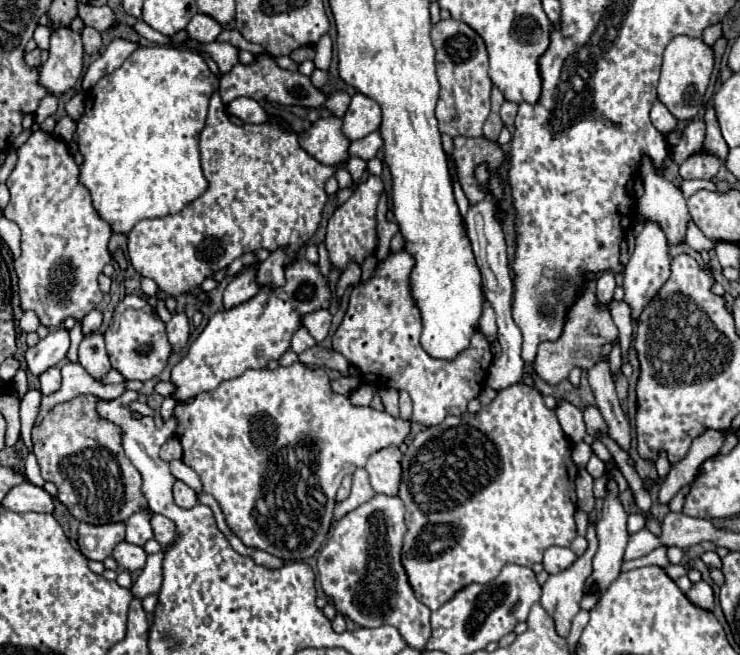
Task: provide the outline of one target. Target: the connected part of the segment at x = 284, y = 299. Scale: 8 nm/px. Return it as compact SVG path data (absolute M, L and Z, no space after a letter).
M306 259L288 265L284 287L262 287L254 299L228 311L218 311L208 321L206 329L172 369L170 381L176 391L170 397L186 401L198 393L214 391L222 381L240 377L246 369L264 369L268 359L280 359L290 349L290 339L302 325L300 317L318 309L328 309L330 299L332 291L328 289L328 281L320 275L318 265Z

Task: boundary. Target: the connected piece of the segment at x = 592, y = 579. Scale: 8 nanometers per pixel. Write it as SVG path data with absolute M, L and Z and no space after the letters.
M614 481L608 483L608 495L604 499L604 507L602 507L602 517L598 519L596 523L596 537L598 537L598 551L592 559L592 573L590 577L586 579L586 585L584 585L584 595L582 595L582 603L580 607L582 609L592 609L596 607L596 603L600 601L600 595L610 587L610 583L614 583L620 575L620 567L622 567L622 561L624 561L624 549L628 545L628 531L626 531L626 519L628 519L628 513L624 511L624 507L618 503L616 499L618 495L618 487Z

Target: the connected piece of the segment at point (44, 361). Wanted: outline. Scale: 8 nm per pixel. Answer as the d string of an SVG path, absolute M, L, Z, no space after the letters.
M66 329L48 333L46 339L38 341L34 347L26 349L24 357L26 357L28 371L34 377L40 377L48 367L58 365L66 357L68 347L70 347L70 337L68 337Z

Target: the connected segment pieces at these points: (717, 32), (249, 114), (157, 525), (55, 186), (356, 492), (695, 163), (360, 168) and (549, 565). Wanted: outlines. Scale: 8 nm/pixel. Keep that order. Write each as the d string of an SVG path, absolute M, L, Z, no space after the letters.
M718 23L718 25L710 25L710 27L704 31L702 41L704 41L708 47L712 47L720 35L722 35L722 27L720 27L720 23Z
M238 97L228 107L230 107L230 113L240 117L244 123L264 123L264 121L268 121L266 111L258 105L258 101L254 101L250 97Z
M154 513L154 515L150 517L150 523L152 523L154 539L156 539L162 547L166 547L168 543L172 543L172 539L174 539L176 533L174 533L174 523L172 523L168 517Z
M38 129L20 147L16 167L6 181L10 189L10 203L4 209L4 217L14 221L22 231L22 255L14 261L20 307L24 311L34 311L40 323L46 327L58 327L68 317L82 319L86 313L96 309L96 305L102 301L98 275L102 273L104 265L112 261L112 255L108 253L108 241L112 235L110 225L96 215L88 189L78 183L78 173L80 169L72 159L68 145L60 137Z
M356 469L352 477L354 477L354 481L352 481L352 491L350 491L350 495L348 495L344 501L336 503L332 523L338 523L346 513L354 511L356 507L360 507L362 503L366 503L368 499L374 497L374 491L372 491L372 485L370 485L370 479L368 479L366 469Z
M694 153L680 165L682 179L712 179L720 169L720 161L710 153Z
M350 158L347 162L346 168L348 169L349 173L353 179L353 187L354 190L358 187L361 177L364 174L365 170L367 169L367 162L360 158Z
M548 547L548 551L544 553L542 565L548 573L560 573L568 569L574 561L576 561L576 555L568 547Z

